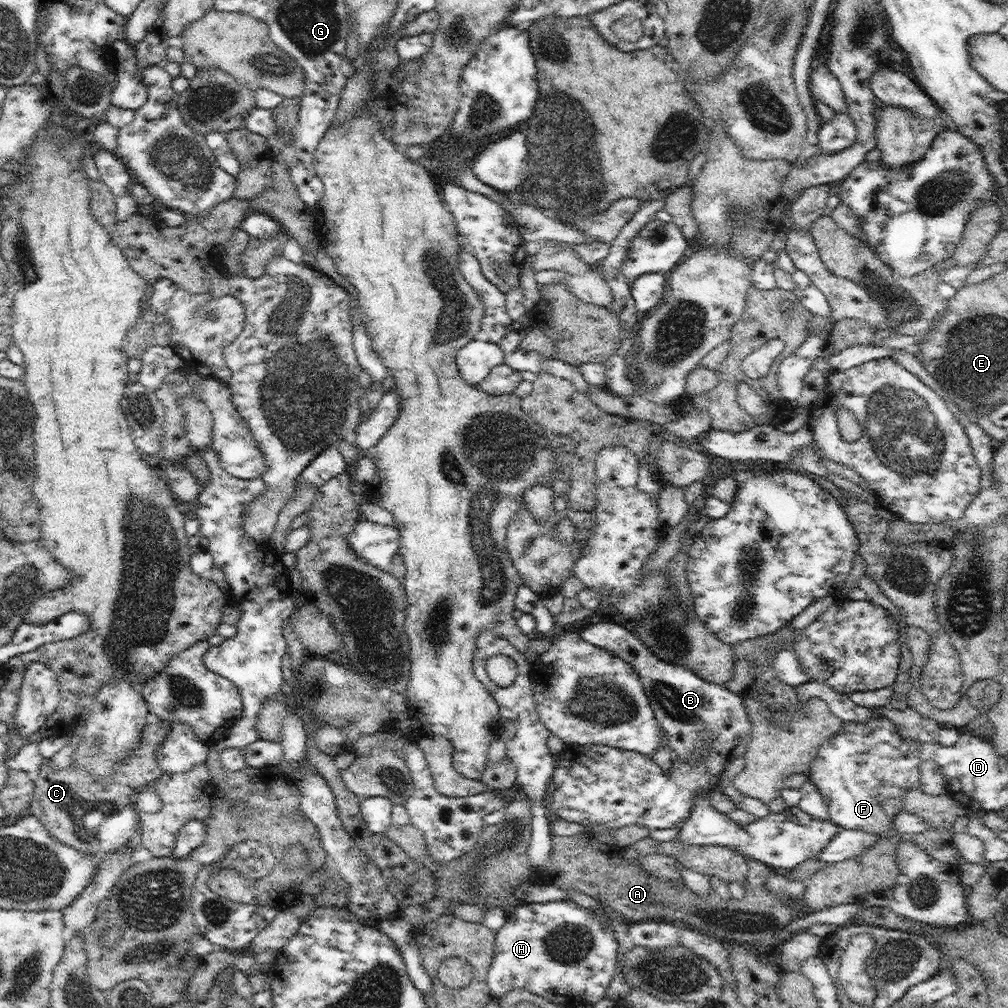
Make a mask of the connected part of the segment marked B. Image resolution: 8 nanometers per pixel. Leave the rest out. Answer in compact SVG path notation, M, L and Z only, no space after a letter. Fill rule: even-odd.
M600 621L582 629L582 636L585 641L591 642L594 646L607 650L610 654L622 658L624 662L633 666L633 669L639 674L642 686L650 700L653 713L656 720L663 728L663 732L668 735L669 745L675 752L678 760L687 761L691 759L693 750L697 745L697 740L702 733L708 731L713 734L713 743L709 746L709 752L703 756L707 771L713 776L711 780L712 789L718 788L722 772L726 770L728 762L734 758L744 756L748 743L753 737L753 726L751 718L747 713L743 693L732 692L725 685L717 685L716 683L707 682L694 674L688 667L680 665L666 664L660 658L656 658L656 654L633 633L630 626L620 625L611 621Z

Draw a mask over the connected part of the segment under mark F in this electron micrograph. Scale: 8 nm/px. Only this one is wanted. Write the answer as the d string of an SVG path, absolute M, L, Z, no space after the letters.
M883 716L883 718L875 718L870 722L847 722L838 734L835 734L830 740L824 742L818 747L817 757L810 763L808 770L808 778L812 781L820 794L823 796L825 805L828 807L829 817L837 825L840 825L844 829L850 830L861 830L869 833L887 833L888 831L893 831L893 820L894 817L902 810L905 794L911 788L918 788L920 786L920 762L921 758L919 755L919 748L922 744L923 738L917 738L916 740L904 740L902 735L899 733L897 726L891 721Z

